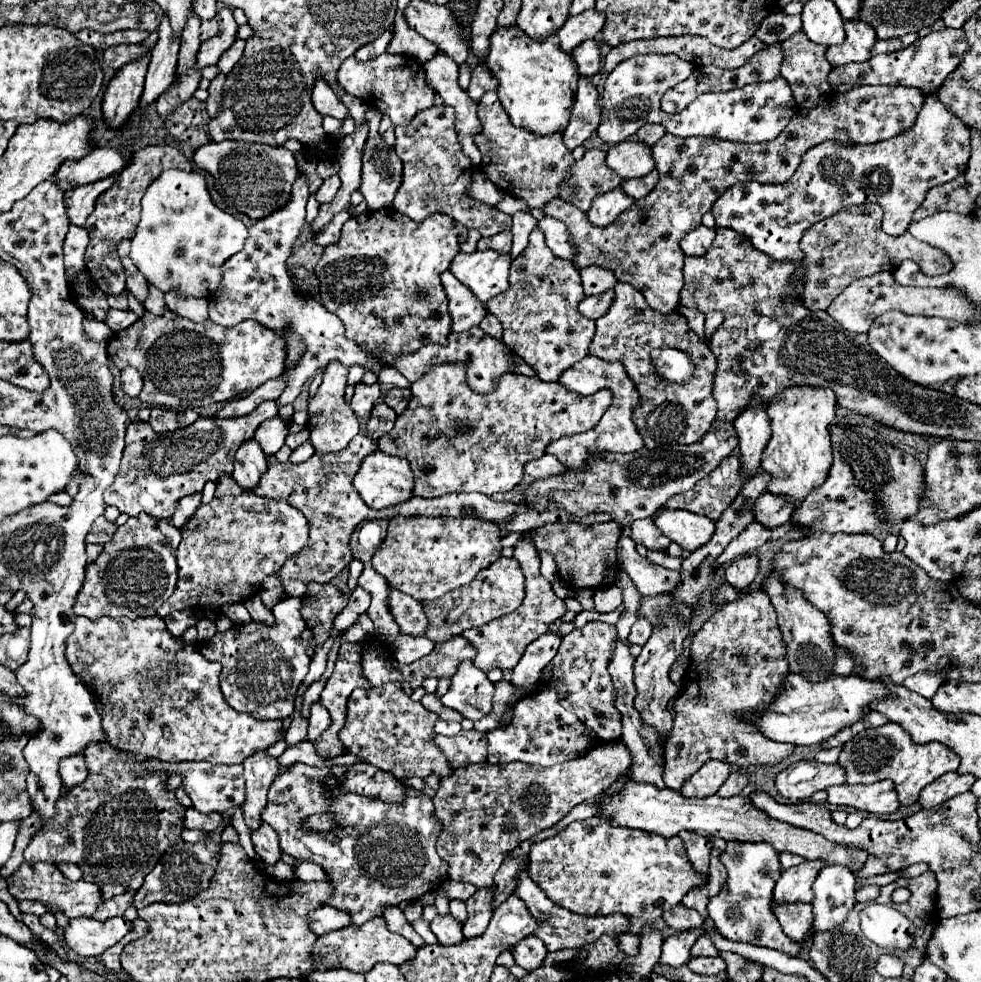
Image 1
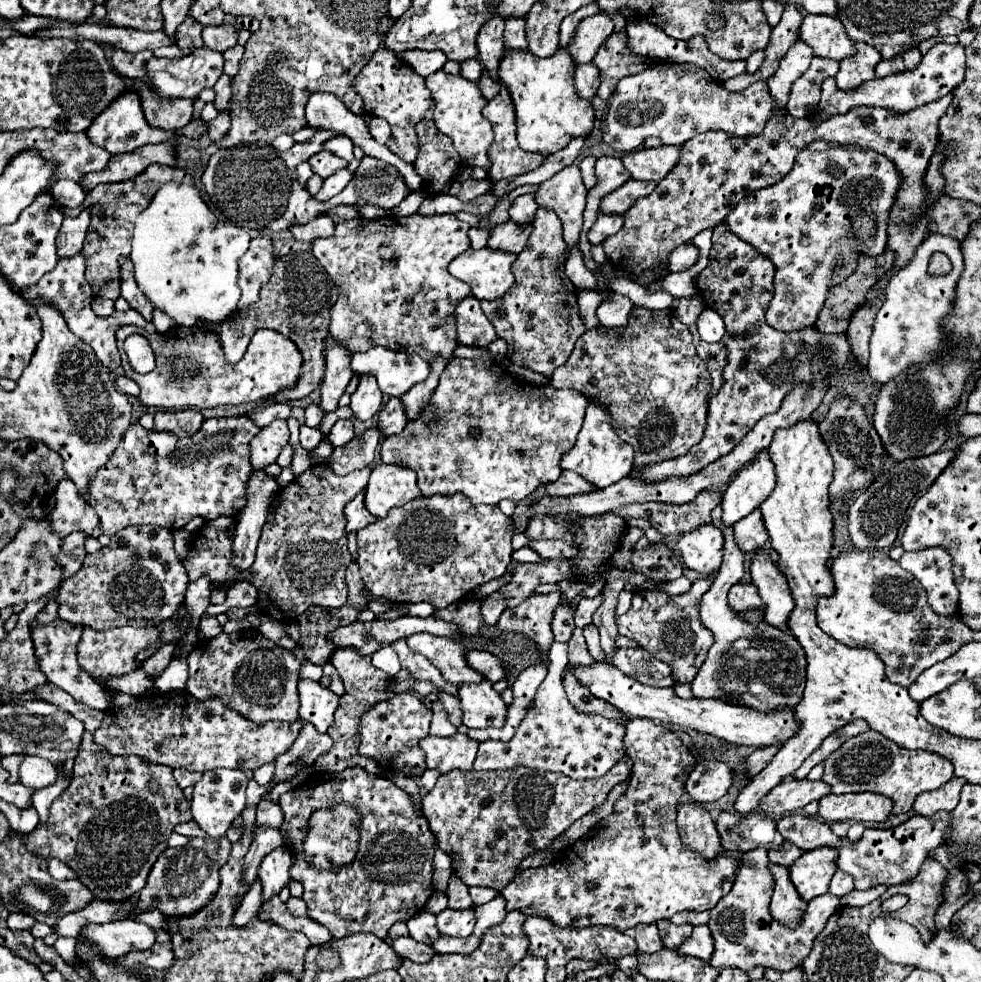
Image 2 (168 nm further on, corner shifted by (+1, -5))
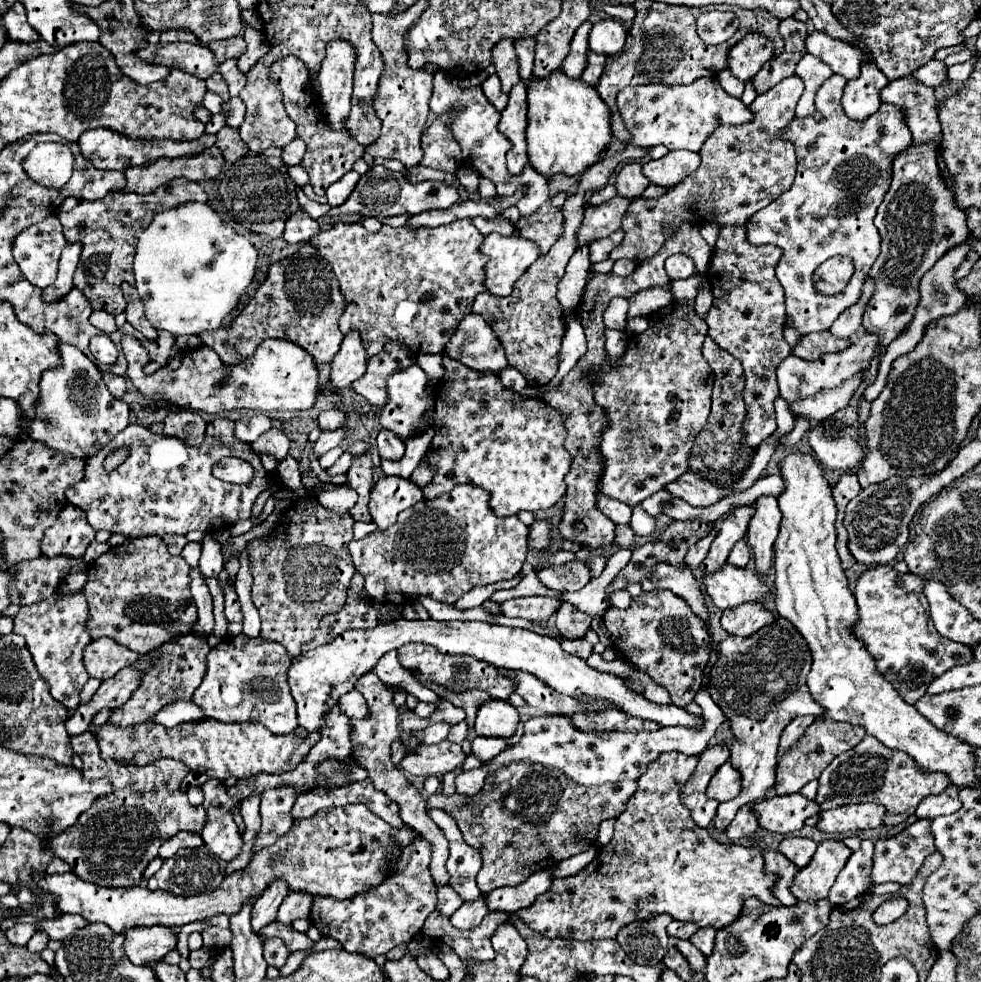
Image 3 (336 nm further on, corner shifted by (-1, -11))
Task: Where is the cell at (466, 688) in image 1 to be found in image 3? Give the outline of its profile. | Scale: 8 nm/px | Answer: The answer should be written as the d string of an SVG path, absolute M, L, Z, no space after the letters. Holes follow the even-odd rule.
M482 701L476 713L474 729L476 735L484 737L512 737L520 717L518 711L508 701Z

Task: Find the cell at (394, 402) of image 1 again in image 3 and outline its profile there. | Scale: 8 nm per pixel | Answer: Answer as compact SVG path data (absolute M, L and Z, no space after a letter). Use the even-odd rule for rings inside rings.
M382 429L376 437L376 447L380 459L400 459L404 455L404 441L398 439L392 431Z

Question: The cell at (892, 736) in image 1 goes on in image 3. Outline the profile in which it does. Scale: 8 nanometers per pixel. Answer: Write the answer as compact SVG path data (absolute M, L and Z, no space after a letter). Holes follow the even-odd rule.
M866 735L854 749L838 755L820 775L818 779L818 795L816 803L822 805L822 811L850 805L850 803L878 803L886 807L886 825L898 825L914 815L918 803L928 797L942 793L950 781L942 773L924 773L910 755L902 751L890 751L890 747L882 747L878 739Z

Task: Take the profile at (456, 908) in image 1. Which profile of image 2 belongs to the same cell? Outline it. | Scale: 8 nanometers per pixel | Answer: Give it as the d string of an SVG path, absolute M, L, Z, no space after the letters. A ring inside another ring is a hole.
M452 865L452 877L448 881L448 907L450 909L466 909L472 907L472 897L468 893L468 887L460 881L460 877L456 877L456 867Z

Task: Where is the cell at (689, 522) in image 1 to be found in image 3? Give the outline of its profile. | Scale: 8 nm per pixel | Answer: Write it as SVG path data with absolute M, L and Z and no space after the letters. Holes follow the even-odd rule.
M728 561L718 571L704 571L700 583L722 611L744 601L762 601L768 597L768 585L762 577L746 567L734 567Z

